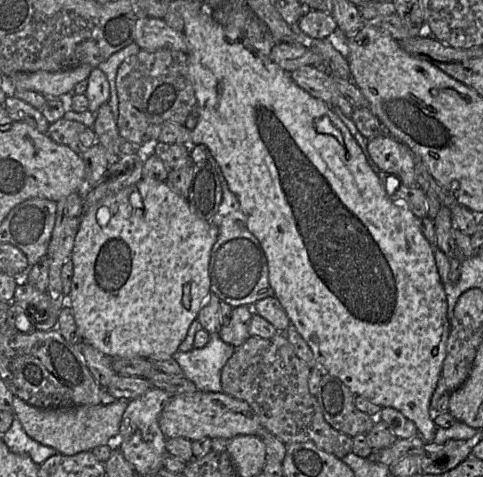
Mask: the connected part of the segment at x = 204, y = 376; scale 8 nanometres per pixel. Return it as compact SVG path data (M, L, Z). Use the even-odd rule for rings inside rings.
M210 334L203 348L193 348L188 352L177 351L172 357L198 391L217 393L222 392L222 368L234 352L234 346L225 343L218 334Z

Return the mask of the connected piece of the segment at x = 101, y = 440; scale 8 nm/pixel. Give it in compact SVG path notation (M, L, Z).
M14 395L14 410L15 417L19 418L23 424L25 432L35 441L50 446L58 451L58 454L75 455L81 452L87 452L96 448L97 446L107 444L110 438L119 438L120 424L123 414L128 406L130 400L120 398L116 399L111 404L98 405L80 405L56 409L40 409L29 405L24 400Z

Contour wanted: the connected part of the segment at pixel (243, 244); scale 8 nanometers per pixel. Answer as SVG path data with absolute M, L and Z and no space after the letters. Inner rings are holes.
M218 175L218 178L223 193L218 212L210 221L218 229L209 261L210 291L233 308L241 305L252 307L258 300L274 295L274 290L269 284L267 258L258 239L247 227L246 216L241 210L237 196L230 190L224 175Z

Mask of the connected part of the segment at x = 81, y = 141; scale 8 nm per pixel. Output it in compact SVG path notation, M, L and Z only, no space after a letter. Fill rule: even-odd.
M66 119L50 124L47 135L56 143L68 146L80 156L98 143L98 137L93 128Z

